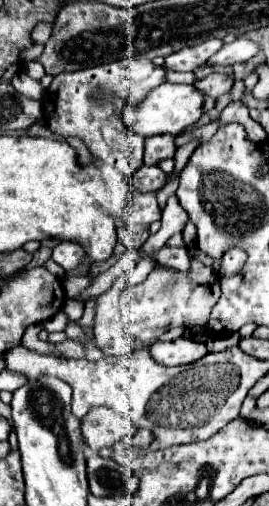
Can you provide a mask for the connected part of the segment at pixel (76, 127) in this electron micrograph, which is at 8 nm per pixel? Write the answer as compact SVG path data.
M134 59L134 63L106 63L82 71L56 75L44 93L44 121L48 129L60 137L78 137L90 153L104 163L116 167L124 177L134 175L142 167L144 137L132 133L122 121L124 105L134 99L140 103L152 89L166 83L166 69L152 61Z

